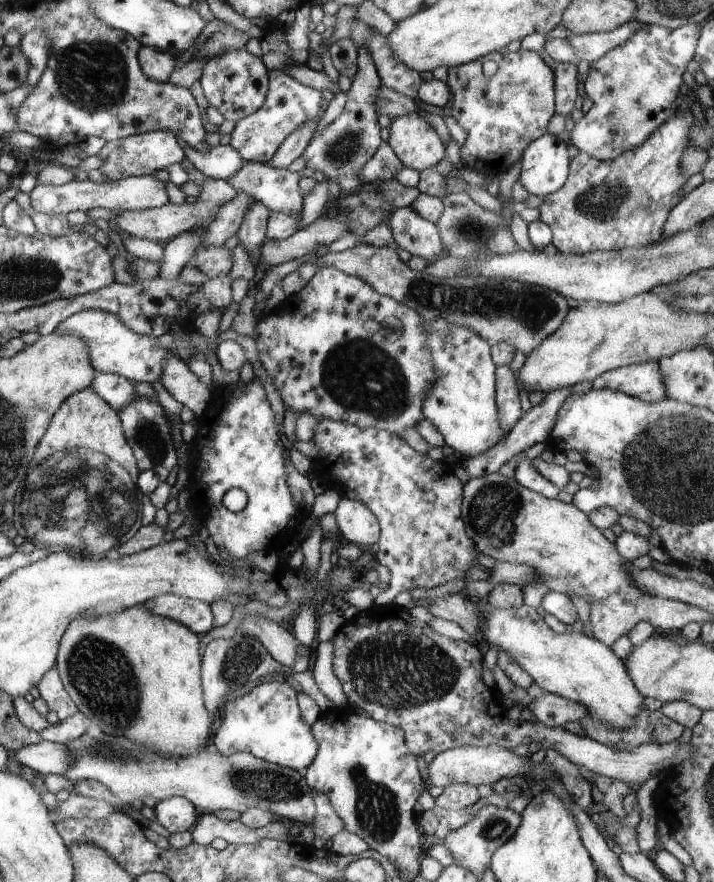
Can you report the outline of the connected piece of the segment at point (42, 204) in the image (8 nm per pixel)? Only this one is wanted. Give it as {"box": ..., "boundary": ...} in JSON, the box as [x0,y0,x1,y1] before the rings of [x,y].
{"box":[29,175,170,215],"boundary":[[[154,175],[126,177],[120,181],[107,181],[106,183],[96,183],[86,179],[85,181],[70,181],[63,185],[36,185],[30,191],[29,196],[31,206],[37,213],[51,215],[67,215],[75,210],[88,212],[96,207],[139,211],[162,208],[170,203],[169,194],[166,193],[166,183],[158,180]]]}

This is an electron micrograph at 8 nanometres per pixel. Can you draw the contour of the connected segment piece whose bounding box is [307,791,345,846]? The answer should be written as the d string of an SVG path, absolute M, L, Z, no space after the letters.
M312 791L312 798L316 805L316 814L307 825L312 828L315 836L314 842L319 846L328 842L338 832L342 832L345 824L332 808L328 797Z

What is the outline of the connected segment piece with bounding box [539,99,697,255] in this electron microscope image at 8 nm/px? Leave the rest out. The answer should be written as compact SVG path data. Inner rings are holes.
M687 99L684 103L681 103L681 110L678 109L677 113L672 118L666 119L660 126L658 126L658 128L640 146L637 146L632 150L627 150L626 152L619 154L616 158L605 161L594 158L589 154L579 152L578 155L570 161L569 175L566 182L562 185L562 188L559 188L552 194L547 194L545 197L542 197L544 203L539 207L541 212L539 220L546 223L552 229L552 244L556 246L558 251L570 255L581 255L594 251L619 251L632 247L646 246L650 243L655 243L656 241L661 240L661 234L663 233L666 221L668 220L668 215L674 206L676 206L683 199L683 188L686 186L686 181L688 180L688 177L681 169L681 156L684 149L690 143L691 129L697 122L694 115L690 111L690 103L690 99Z

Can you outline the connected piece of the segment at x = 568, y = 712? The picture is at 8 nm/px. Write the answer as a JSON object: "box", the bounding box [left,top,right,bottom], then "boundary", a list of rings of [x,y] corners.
{"box":[529,693,587,727],"boundary":[[[552,693],[535,698],[529,709],[534,713],[536,720],[549,727],[560,727],[566,722],[580,720],[587,715],[587,710],[582,705]]]}

